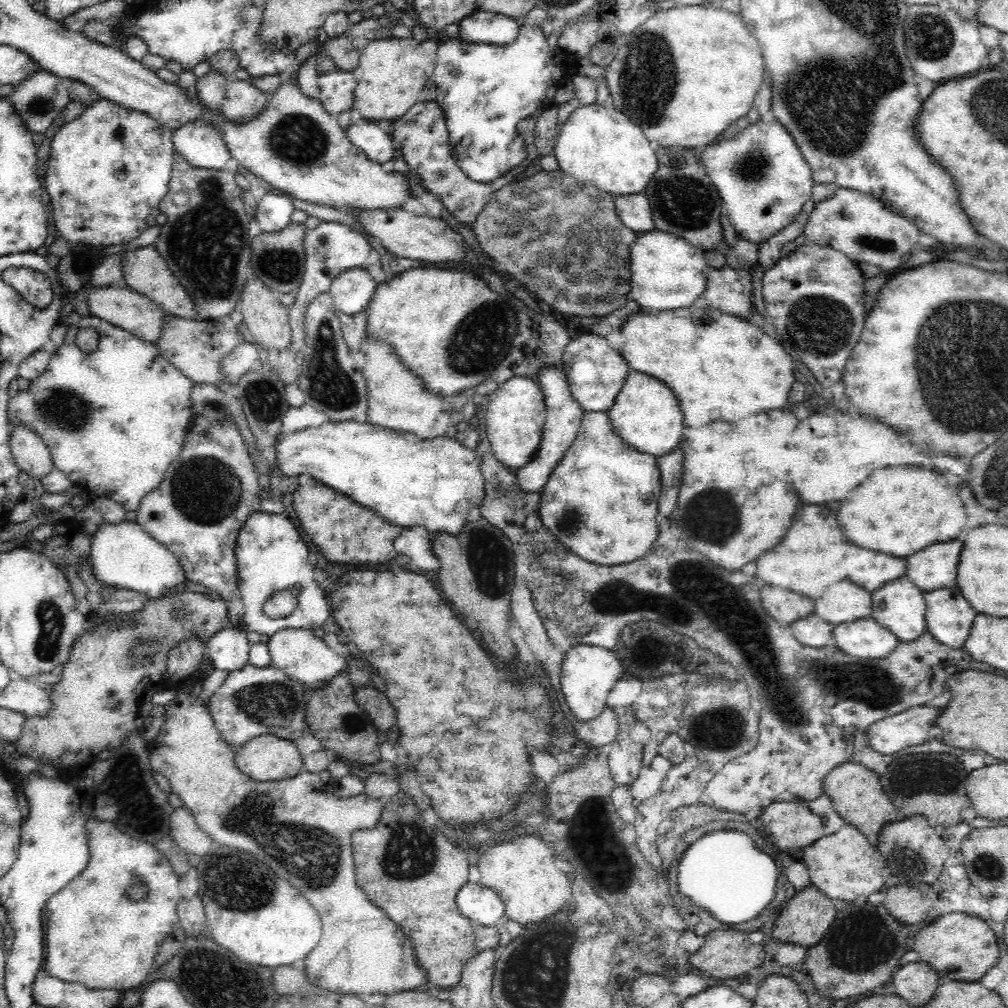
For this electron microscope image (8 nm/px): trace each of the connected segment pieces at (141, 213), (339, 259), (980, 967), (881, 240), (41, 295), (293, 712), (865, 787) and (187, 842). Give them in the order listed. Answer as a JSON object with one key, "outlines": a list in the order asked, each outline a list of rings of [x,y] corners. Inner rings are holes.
{"outlines":[[[[102,98],[98,102],[91,104],[88,108],[85,108],[80,118],[76,118],[76,120],[70,122],[70,124],[64,124],[51,142],[49,167],[46,171],[46,180],[44,184],[46,201],[53,211],[55,226],[58,230],[56,236],[62,236],[62,238],[70,242],[70,244],[83,242],[90,246],[96,246],[96,244],[103,244],[103,246],[124,244],[134,240],[134,238],[138,238],[138,236],[149,227],[146,219],[150,216],[150,210],[154,207],[158,207],[160,201],[169,191],[169,182],[174,162],[174,148],[173,142],[171,141],[173,132],[174,130],[164,127],[164,125],[160,123],[156,123],[156,120],[150,117],[148,113],[133,111],[132,109],[121,107],[112,101],[104,100]]],[[[321,222],[317,228],[307,229],[304,237],[306,270],[294,297],[295,301],[289,307],[289,324],[291,325],[291,340],[290,346],[282,350],[280,356],[278,376],[292,376],[292,378],[284,378],[284,380],[294,380],[294,382],[286,382],[286,385],[294,385],[296,377],[301,374],[300,367],[296,363],[296,357],[305,345],[305,332],[303,327],[303,316],[306,307],[318,294],[328,293],[331,287],[331,282],[341,272],[346,272],[348,269],[364,267],[370,250],[372,247],[366,237],[356,230],[352,230],[349,226],[340,224],[339,222]]],[[[951,912],[938,917],[925,926],[921,932],[916,934],[916,944],[913,948],[920,955],[920,961],[928,964],[931,970],[938,974],[939,984],[948,984],[952,980],[980,981],[999,960],[997,939],[992,928],[981,918],[959,912]]],[[[839,188],[831,197],[816,203],[803,232],[807,243],[840,251],[853,262],[869,262],[878,266],[888,276],[891,273],[896,273],[894,270],[902,266],[904,254],[908,254],[910,248],[918,243],[918,237],[921,233],[921,230],[912,224],[912,221],[893,213],[888,205],[880,202],[872,195],[846,188]]],[[[10,270],[2,277],[36,308],[46,308],[52,302],[53,290],[49,279],[39,271]]],[[[249,662],[242,668],[231,672],[220,687],[211,695],[207,702],[216,728],[220,731],[222,740],[228,745],[242,747],[253,738],[262,735],[272,735],[280,739],[295,741],[308,731],[306,718],[307,702],[312,698],[314,689],[311,686],[292,680],[283,670],[272,666],[256,668]]],[[[845,762],[833,768],[824,779],[823,794],[830,797],[832,811],[838,813],[845,824],[856,827],[865,837],[879,832],[890,823],[896,821],[897,808],[884,792],[876,772],[864,765]]],[[[186,807],[175,809],[170,817],[168,835],[185,853],[204,856],[215,845],[213,838],[202,832],[195,821],[195,816]]]]}

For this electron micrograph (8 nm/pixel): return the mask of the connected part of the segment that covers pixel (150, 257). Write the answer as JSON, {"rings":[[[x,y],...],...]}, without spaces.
{"rings":[[[155,245],[140,247],[125,254],[123,278],[125,284],[148,297],[156,303],[165,313],[180,316],[186,320],[198,319],[197,312],[186,289],[168,268],[166,261],[161,257]]]}

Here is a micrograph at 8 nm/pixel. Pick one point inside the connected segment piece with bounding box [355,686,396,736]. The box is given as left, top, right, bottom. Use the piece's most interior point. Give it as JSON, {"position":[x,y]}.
{"position":[374,702]}

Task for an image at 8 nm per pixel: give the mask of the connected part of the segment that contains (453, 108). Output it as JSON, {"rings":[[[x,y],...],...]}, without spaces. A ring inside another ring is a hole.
{"rings":[[[523,24],[516,42],[510,44],[510,46],[493,46],[492,44],[476,44],[466,43],[459,38],[451,38],[445,42],[441,42],[437,53],[436,64],[433,70],[433,79],[436,84],[437,96],[435,101],[442,107],[445,114],[445,124],[447,125],[447,131],[450,139],[450,149],[454,160],[459,164],[459,167],[468,175],[470,180],[476,182],[492,182],[500,176],[504,176],[511,168],[518,166],[527,157],[527,146],[525,140],[519,135],[518,127],[520,124],[529,117],[539,116],[541,111],[549,105],[554,104],[554,94],[559,87],[564,86],[566,82],[572,81],[576,74],[576,62],[577,58],[564,54],[560,49],[550,50],[548,47],[546,37],[542,33],[540,28],[533,28],[528,24]]]}

